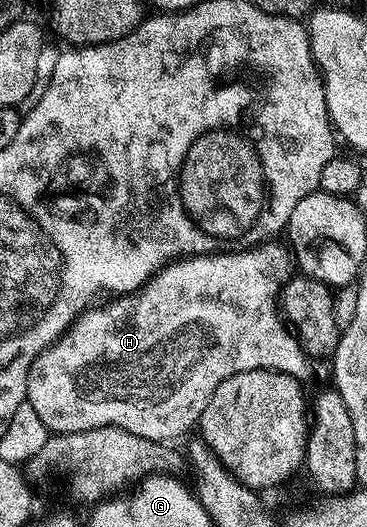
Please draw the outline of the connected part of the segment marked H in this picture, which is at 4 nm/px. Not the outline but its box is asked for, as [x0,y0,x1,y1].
[26,241,311,443]

